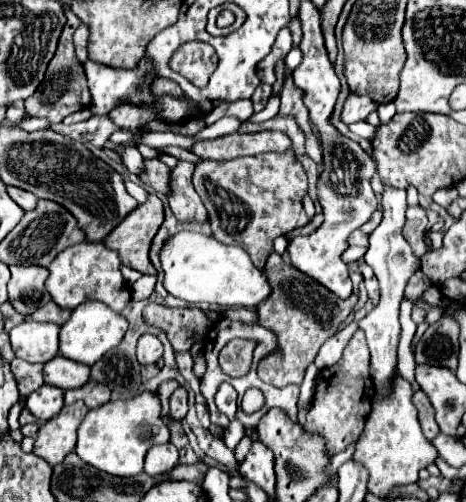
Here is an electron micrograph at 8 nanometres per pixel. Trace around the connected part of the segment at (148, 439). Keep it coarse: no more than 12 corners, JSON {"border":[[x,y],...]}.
{"border":[[159,398],[89,410],[77,456],[113,476],[141,474],[169,442]]}

